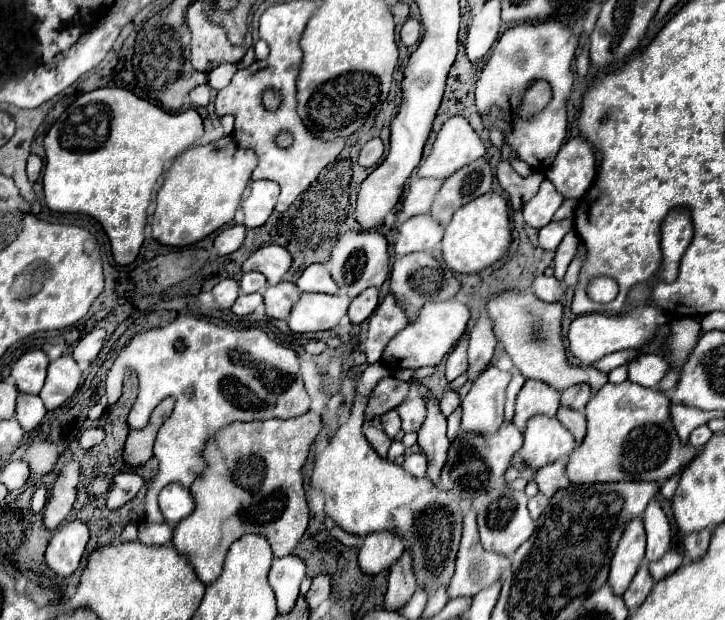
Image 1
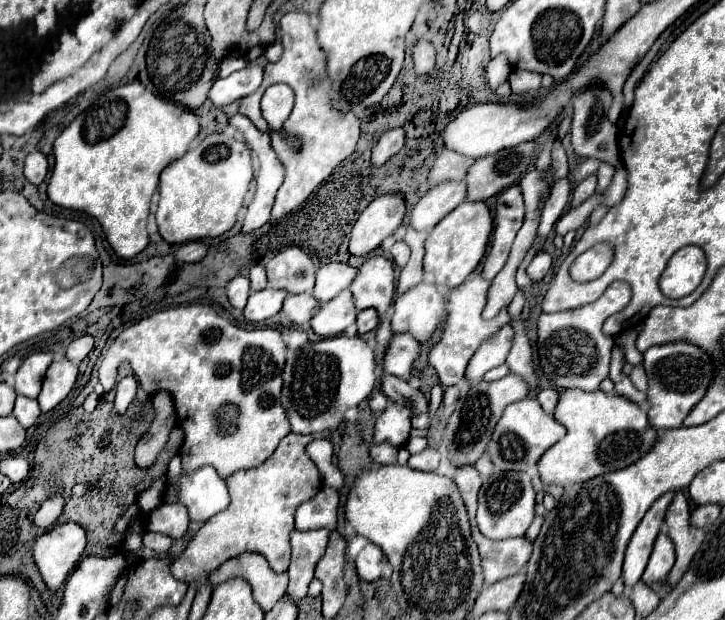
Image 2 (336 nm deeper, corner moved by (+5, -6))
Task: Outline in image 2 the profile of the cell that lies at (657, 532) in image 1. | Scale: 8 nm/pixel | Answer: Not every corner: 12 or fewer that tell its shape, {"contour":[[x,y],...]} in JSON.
{"contour":[[659,534],[643,574],[645,584],[663,582],[675,564],[671,538]]}

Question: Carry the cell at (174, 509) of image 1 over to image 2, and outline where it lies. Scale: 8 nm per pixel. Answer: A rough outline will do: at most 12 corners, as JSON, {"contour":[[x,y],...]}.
{"contour":[[169,462],[179,482],[179,502],[191,520],[209,520],[229,504],[225,478],[213,466],[183,474]]}

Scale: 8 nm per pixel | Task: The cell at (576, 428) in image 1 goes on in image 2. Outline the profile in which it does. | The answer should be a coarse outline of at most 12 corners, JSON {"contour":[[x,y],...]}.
{"contour":[[553,388],[537,394],[543,410],[553,412],[559,402],[559,392]]}

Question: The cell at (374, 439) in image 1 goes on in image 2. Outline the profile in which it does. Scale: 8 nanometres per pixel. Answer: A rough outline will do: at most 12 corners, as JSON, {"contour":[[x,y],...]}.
{"contour":[[389,442],[371,446],[373,462],[387,466],[397,462],[397,448]]}

